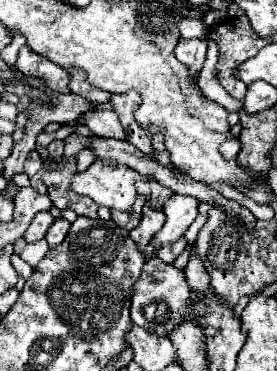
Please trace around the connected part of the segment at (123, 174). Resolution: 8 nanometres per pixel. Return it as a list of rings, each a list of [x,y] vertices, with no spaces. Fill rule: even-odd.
[[[94,161],[86,171],[72,177],[72,191],[90,197],[94,203],[128,211],[136,201],[136,181],[142,179],[140,173],[120,165]]]

